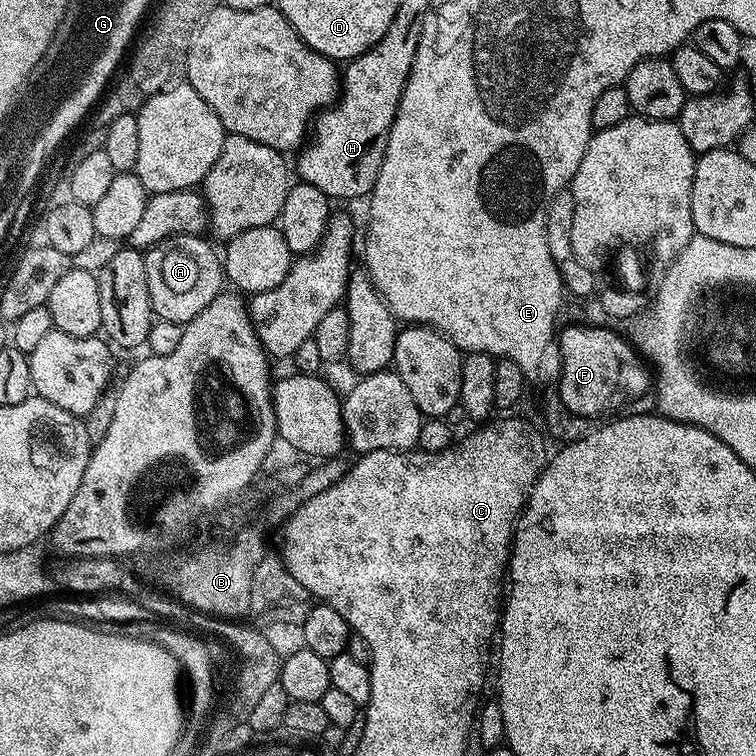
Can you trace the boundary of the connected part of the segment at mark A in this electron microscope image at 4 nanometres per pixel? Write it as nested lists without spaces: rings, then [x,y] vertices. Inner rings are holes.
[[[203,235],[171,236],[144,252],[150,302],[159,319],[186,325],[202,314],[202,310],[206,310],[225,287],[221,257],[204,239]]]

